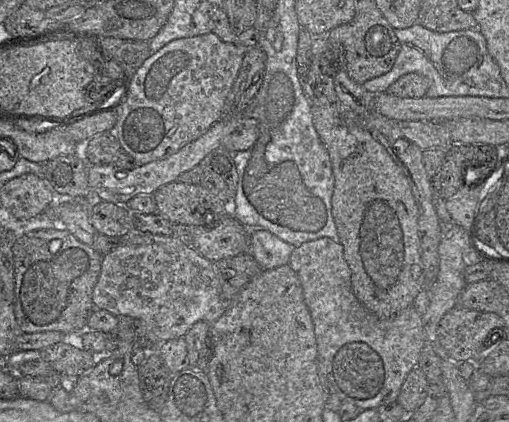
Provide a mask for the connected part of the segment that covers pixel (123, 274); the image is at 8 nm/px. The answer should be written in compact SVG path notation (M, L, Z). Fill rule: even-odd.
M132 229L120 238L119 246L102 257L101 271L92 296L95 309L140 319L147 328L146 339L151 344L183 338L198 321L212 324L224 313L226 302L220 297L215 264L186 241L173 235L156 235Z

